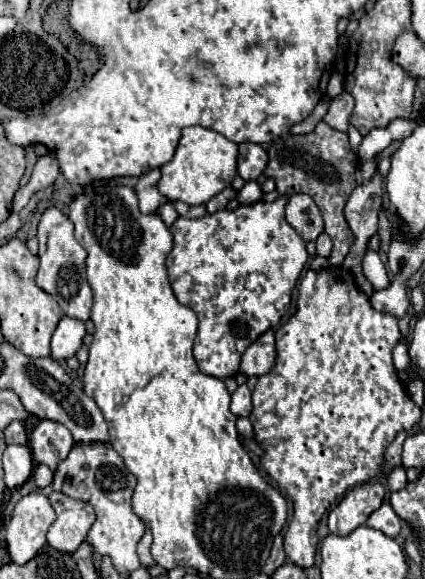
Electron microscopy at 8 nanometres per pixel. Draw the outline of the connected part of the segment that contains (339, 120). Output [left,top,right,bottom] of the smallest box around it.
[325,92,353,132]

